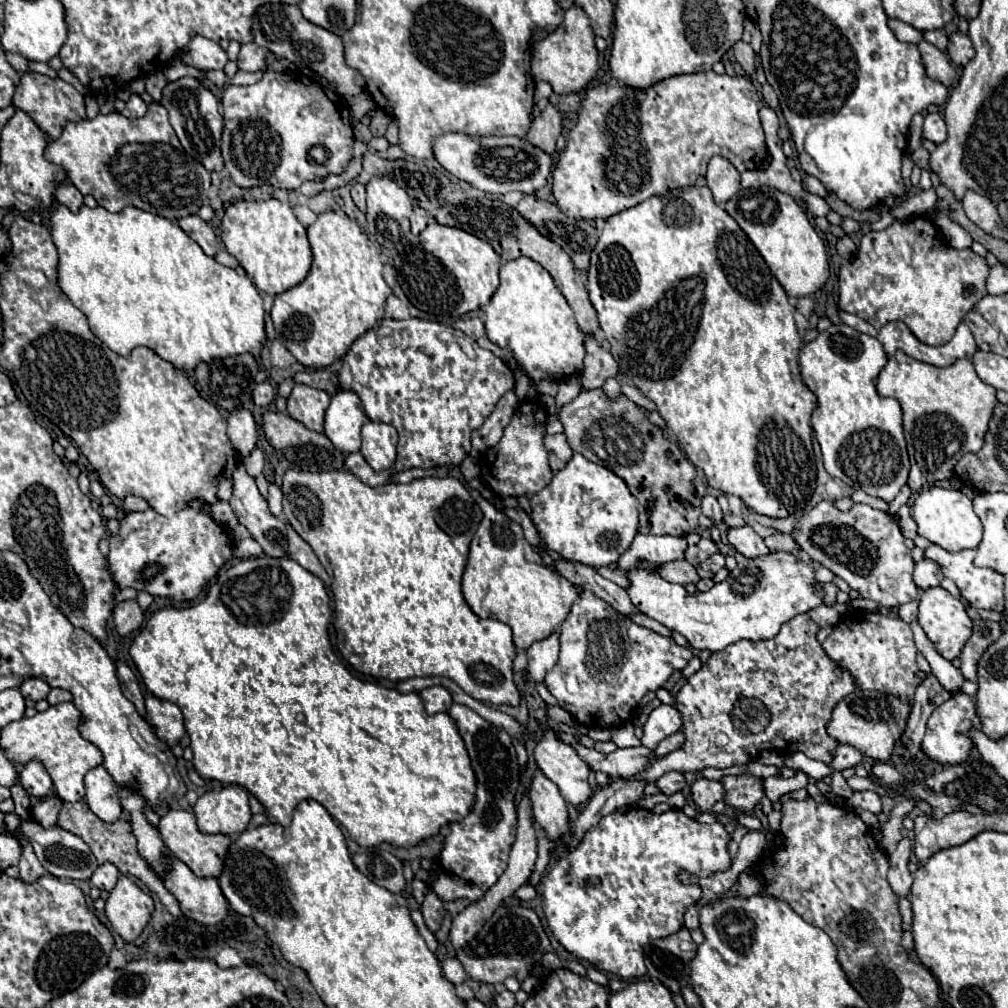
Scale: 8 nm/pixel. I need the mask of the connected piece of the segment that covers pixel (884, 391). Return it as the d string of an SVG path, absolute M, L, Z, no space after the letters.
M896 351L892 357L888 357L888 363L880 371L876 389L882 397L892 397L902 407L904 437L908 443L908 455L912 463L910 479L908 479L908 485L912 491L920 491L926 483L950 479L954 473L954 465L962 455L980 451L982 437L988 429L988 421L996 405L996 389L984 383L976 375L970 359L956 359L956 363L948 367L934 367L934 365L928 365L928 363L922 363L918 359L904 355L904 351Z

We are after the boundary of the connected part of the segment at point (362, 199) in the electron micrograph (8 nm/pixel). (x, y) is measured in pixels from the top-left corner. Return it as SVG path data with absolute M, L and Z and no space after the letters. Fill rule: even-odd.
M354 183L352 185L352 199L356 203L356 207L366 213L366 187L362 183Z

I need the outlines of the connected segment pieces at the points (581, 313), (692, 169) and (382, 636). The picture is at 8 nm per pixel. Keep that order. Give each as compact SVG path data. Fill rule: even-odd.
M484 197L484 199L478 199L478 201L470 201L470 203L460 203L460 205L444 205L438 211L436 221L442 223L442 225L460 227L460 229L476 235L478 239L490 241L494 251L504 261L512 261L516 257L530 257L536 263L540 263L552 275L552 279L556 281L556 287L562 291L568 305L574 309L580 331L586 333L586 335L592 335L592 337L600 335L596 311L594 311L594 307L588 299L584 277L580 275L580 271L576 271L570 255L566 255L566 251L558 243L552 243L548 237L540 235L540 231L536 231L536 227L532 227L532 223L528 223L514 207L502 203L500 199L494 201L494 199Z
M710 69L710 71L704 71L704 73L674 75L670 79L662 79L658 83L654 83L648 89L630 89L626 85L608 85L608 83L604 83L604 85L596 85L596 87L588 89L586 95L584 95L582 107L578 111L578 123L568 133L566 149L560 153L560 159L558 159L556 167L554 167L554 173L552 173L552 177L554 177L552 191L554 191L554 197L558 201L560 211L564 215L574 217L574 219L596 219L596 217L608 219L608 217L624 211L624 209L630 209L630 207L646 201L648 197L664 195L664 193L668 193L672 189L678 189L678 187L694 185L694 181L706 173L706 165L708 165L708 161L714 155L720 155L720 157L728 159L740 173L744 169L760 168L764 159L768 157L768 149L766 149L766 141L764 141L764 129L762 129L760 117L758 117L758 93L756 93L756 87L750 83L750 79L738 77L738 75L728 75L728 73L718 75L718 73L714 73Z
M288 469L284 473L284 483L282 483L282 493L284 493L284 515L286 521L294 527L294 531L314 549L318 555L320 563L332 577L332 593L334 593L334 627L336 627L336 639L338 639L338 651L342 657L360 673L370 675L374 679L390 679L390 681L404 681L412 677L448 677L454 683L458 683L468 695L472 695L478 701L488 701L494 705L508 703L508 705L518 705L520 703L520 691L516 689L512 681L512 661L514 661L514 643L512 643L512 629L502 623L502 621L492 621L492 619L480 619L466 603L460 581L462 573L468 561L468 551L470 551L470 541L482 521L482 511L478 503L472 499L470 491L462 481L456 477L424 477L424 479L414 479L412 483L386 483L382 487L368 487L356 475L348 471L320 471L320 473L310 473L310 471L294 471Z

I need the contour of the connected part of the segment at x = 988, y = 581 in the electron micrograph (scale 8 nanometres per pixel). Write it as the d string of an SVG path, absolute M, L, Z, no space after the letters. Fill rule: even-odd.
M932 545L932 547L926 549L926 557L936 561L942 567L944 577L952 579L958 585L958 589L962 591L962 597L968 601L970 607L1004 611L1004 575L1000 575L998 571L992 571L988 567L976 567L974 565L974 557L976 557L974 549L964 549L964 551L950 553L950 551L946 551L938 545Z

